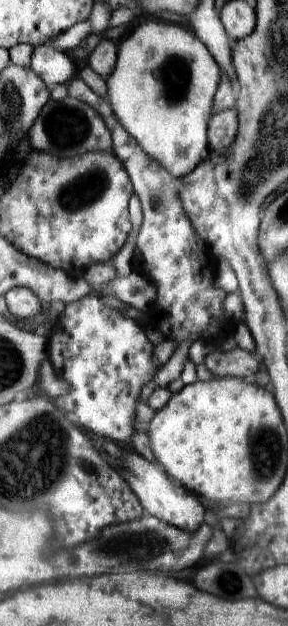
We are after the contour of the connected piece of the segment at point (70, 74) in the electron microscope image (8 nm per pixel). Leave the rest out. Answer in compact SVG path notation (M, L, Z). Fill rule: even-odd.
M45 43L34 47L28 67L52 90L56 85L67 85L77 77L76 68L71 60L72 56L68 52L56 50Z

